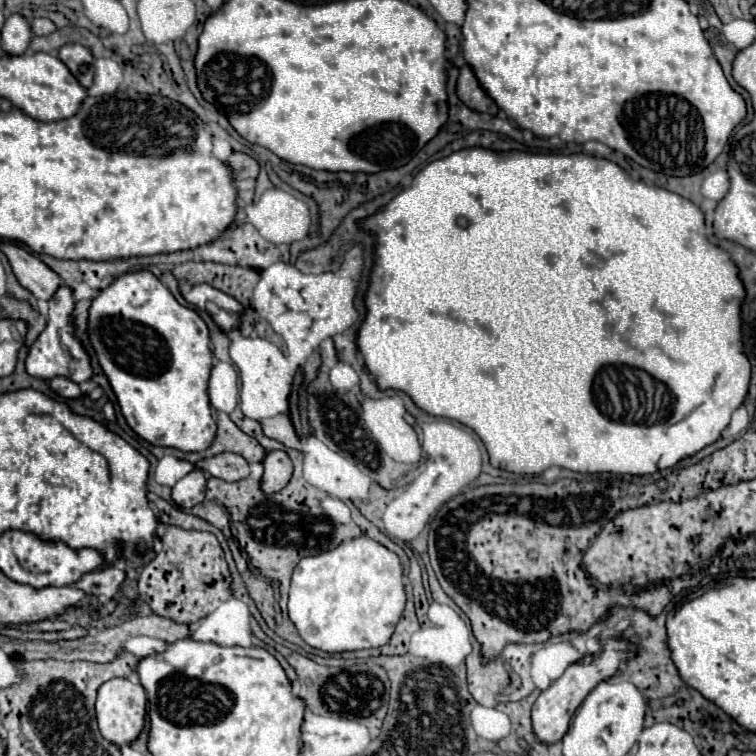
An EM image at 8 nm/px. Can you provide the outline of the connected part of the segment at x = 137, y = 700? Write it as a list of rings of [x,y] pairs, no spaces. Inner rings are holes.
[[[112,678],[112,680],[104,682],[98,690],[96,716],[98,716],[100,732],[108,742],[114,742],[116,748],[132,744],[134,740],[138,740],[140,732],[144,730],[144,720],[146,720],[146,692],[144,692],[144,688],[140,684],[126,680],[126,678]]]

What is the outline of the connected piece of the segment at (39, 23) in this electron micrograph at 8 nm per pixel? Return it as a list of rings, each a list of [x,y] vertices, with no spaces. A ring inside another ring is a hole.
[[[36,18],[36,20],[32,22],[32,32],[38,34],[38,36],[48,36],[48,34],[52,34],[54,30],[56,30],[56,24],[54,24],[52,20],[48,20],[48,18]]]

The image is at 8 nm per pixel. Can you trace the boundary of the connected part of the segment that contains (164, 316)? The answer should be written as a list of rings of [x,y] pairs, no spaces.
[[[148,270],[116,276],[106,290],[100,290],[88,310],[88,340],[98,356],[122,416],[128,426],[154,446],[172,446],[182,452],[202,452],[212,444],[216,422],[208,404],[208,376],[214,364],[208,348],[208,328],[192,310],[176,302],[170,290]]]

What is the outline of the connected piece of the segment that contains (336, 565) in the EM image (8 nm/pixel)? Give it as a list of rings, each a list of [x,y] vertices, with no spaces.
[[[360,536],[298,562],[292,574],[288,614],[306,644],[336,654],[384,646],[394,634],[404,602],[400,558],[376,540]]]

